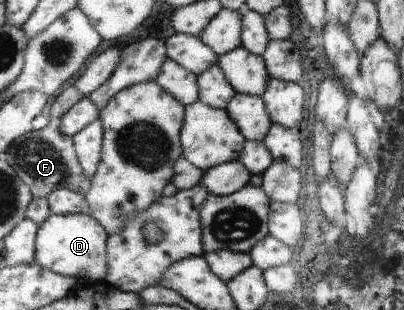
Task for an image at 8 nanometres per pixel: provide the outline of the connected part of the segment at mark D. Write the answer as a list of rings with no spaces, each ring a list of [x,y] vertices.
[[[53,212],[39,230],[37,262],[70,278],[103,281],[110,271],[109,239],[110,233],[96,216],[84,213],[59,215]]]

